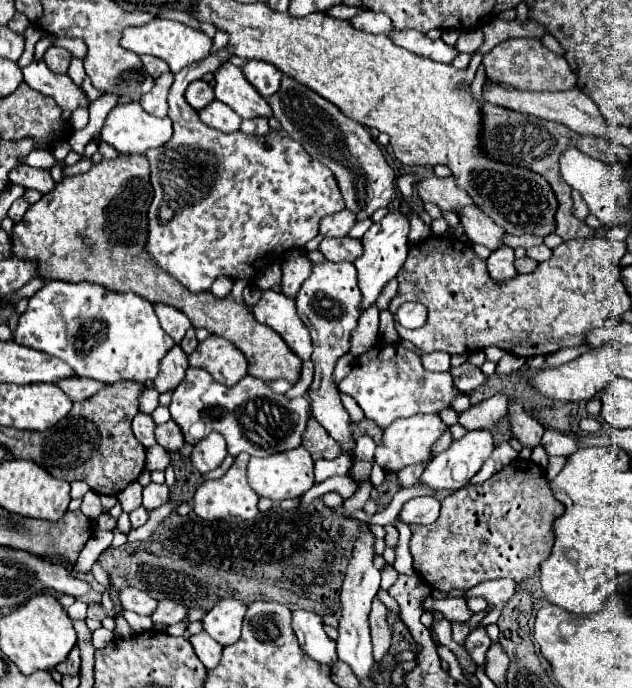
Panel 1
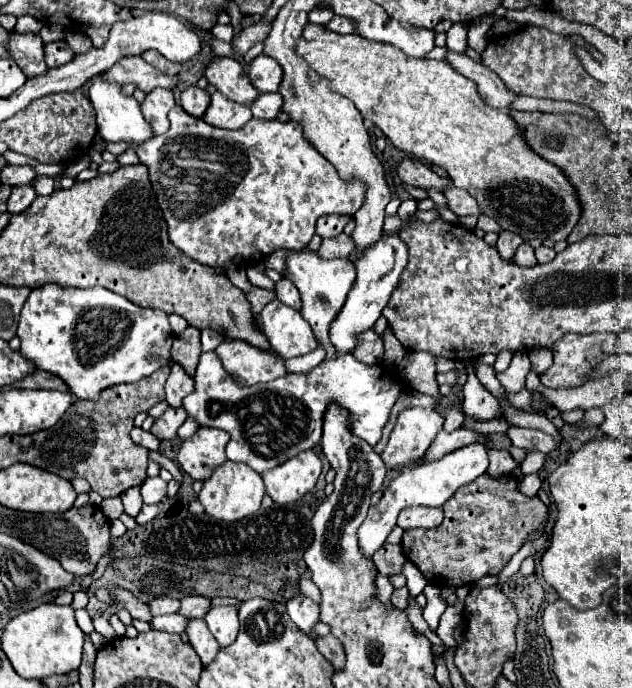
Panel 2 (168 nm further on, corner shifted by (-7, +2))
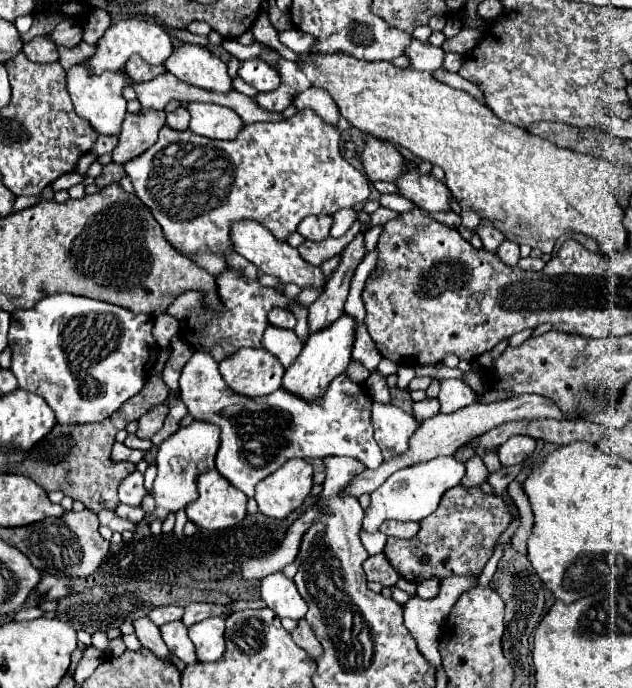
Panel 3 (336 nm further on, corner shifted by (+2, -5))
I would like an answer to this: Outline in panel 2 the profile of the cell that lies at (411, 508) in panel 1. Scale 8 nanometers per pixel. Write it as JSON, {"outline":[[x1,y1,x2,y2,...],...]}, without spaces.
{"outline":[[405,508,399,514,397,526,403,530,407,528,437,528,443,522,443,510,441,508]]}

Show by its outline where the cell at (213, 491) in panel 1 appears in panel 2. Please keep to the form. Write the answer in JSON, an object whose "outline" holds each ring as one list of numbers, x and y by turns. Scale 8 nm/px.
{"outline":[[225,462,217,466,211,474,211,478,203,484,203,490,199,494,199,502,205,506,205,512,213,516,215,520,225,520,225,522,235,522,241,520,249,514,255,514,261,506,261,498,265,494,263,480,247,468,247,464,237,464,237,462]]}

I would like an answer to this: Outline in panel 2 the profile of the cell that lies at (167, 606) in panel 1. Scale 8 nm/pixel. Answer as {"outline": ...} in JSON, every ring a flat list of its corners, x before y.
{"outline":[[187,596,181,600,181,610,185,618,203,618,211,608,211,598,205,596]]}

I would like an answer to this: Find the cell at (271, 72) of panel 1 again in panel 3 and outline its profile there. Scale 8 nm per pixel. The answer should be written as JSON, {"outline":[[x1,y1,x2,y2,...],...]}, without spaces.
{"outline":[[248,59,242,63,242,67,238,69,238,75,252,85,254,89,258,89,260,93,266,91,274,91,280,85,280,75,274,67,270,67,268,63,260,61,260,59]]}

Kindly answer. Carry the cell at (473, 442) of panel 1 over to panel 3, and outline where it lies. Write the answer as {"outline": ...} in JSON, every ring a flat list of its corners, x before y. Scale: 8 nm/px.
{"outline":[[436,457,428,463,418,463,406,469,396,471,390,475,382,487,378,487,370,495,370,507,366,509,366,517,362,523,362,529,368,533,380,531,380,525,388,519,398,519,398,521,422,521,424,517,432,515,442,499,442,495,456,487,462,477,466,475,466,465,460,463,454,457]]}

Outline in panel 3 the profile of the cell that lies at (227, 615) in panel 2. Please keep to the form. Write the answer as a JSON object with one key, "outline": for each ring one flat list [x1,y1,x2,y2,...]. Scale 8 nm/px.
{"outline":[[208,617,188,629,198,661,218,661,224,653,224,617]]}

